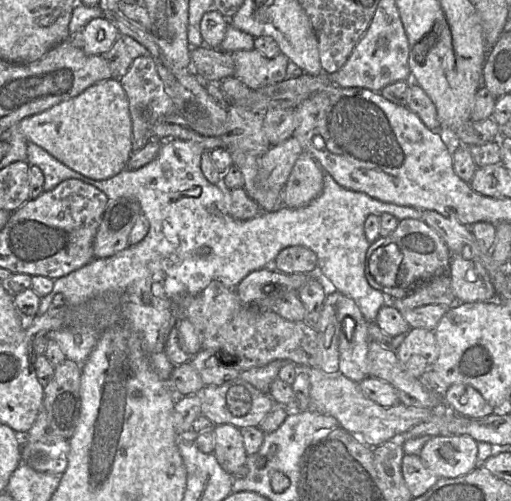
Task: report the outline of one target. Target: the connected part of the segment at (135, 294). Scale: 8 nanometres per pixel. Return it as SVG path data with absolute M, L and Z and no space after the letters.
M170 139L162 143L157 157L141 168L136 170L125 168L110 178L94 180L72 170L35 143L27 142L26 161L42 171L44 191L52 190L66 179L78 179L101 190L109 200L120 197L136 199L150 224L147 235L139 243L128 246L110 257L94 258L81 268L55 279L52 291L41 298L37 315L41 316L51 309L53 298L58 293L65 296L67 306L73 307L82 306L98 297L115 296L119 301L120 322L123 321L140 339L152 369L162 381L168 382L175 367L165 353L167 338L177 323L177 318L172 314L173 296L198 294L212 281L219 281L226 288L235 289L251 272L270 267L283 249L304 246L317 256L318 276L327 279L330 288L352 298L368 322L376 321L378 311L388 303L388 298L386 294L373 288L365 276L366 253L371 243L365 236L364 222L369 215L380 216L383 213L389 213L399 221L409 218L421 219L423 210L382 202L365 193L345 189L324 171L323 190L307 206L280 207L273 212L261 212L245 221L235 220L228 212L227 192L222 183L211 184L202 173L201 155L204 151L197 143Z

